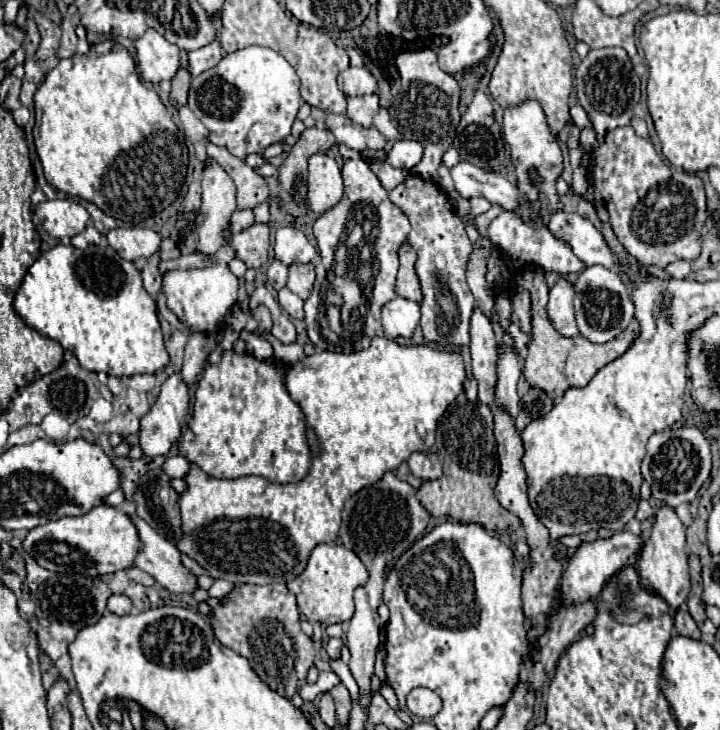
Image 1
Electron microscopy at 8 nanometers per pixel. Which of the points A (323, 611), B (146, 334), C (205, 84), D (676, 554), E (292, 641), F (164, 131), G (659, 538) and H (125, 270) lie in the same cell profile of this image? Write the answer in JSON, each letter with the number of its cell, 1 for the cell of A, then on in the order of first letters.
{"A":1,"B":2,"C":3,"D":4,"E":5,"F":6,"G":4,"H":2}

